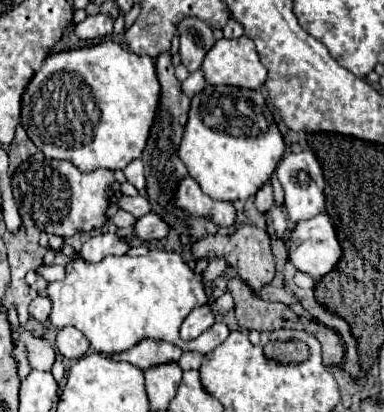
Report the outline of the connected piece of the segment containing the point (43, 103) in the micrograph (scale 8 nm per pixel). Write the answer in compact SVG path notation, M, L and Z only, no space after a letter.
M102 41L94 47L62 51L44 59L42 69L32 77L22 97L22 125L34 145L50 159L68 159L84 173L102 167L116 171L142 155L158 101L160 81L154 59L150 55L136 55L114 41Z

